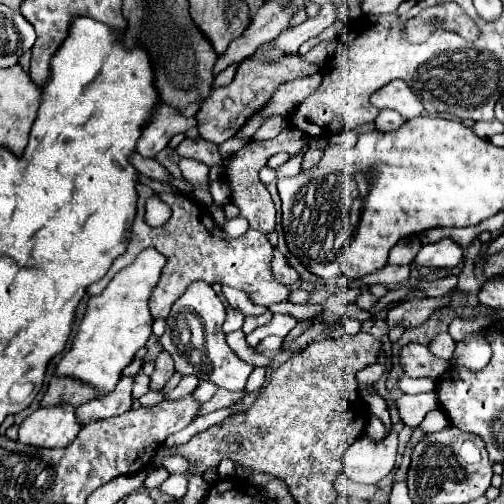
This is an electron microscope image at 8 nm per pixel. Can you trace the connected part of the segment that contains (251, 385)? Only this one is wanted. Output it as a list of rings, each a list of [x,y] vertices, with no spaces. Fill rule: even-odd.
[[[256,367],[254,369],[254,371],[250,374],[246,383],[245,390],[247,391],[247,394],[262,387],[265,381],[265,374],[266,369],[264,367]]]

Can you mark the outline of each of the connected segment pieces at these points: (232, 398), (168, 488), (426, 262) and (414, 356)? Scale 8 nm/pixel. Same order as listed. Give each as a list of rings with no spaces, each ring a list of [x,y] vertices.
[[[218,388],[216,394],[208,402],[205,402],[200,406],[198,416],[208,414],[223,407],[230,407],[233,403],[243,399],[245,395],[245,390],[231,392],[224,388]]]
[[[184,472],[184,474],[172,474],[162,486],[160,490],[170,494],[172,498],[182,498],[187,492],[188,480],[192,478],[192,472]]]
[[[440,240],[434,244],[426,244],[414,258],[416,266],[424,268],[454,268],[462,262],[464,252],[452,240]]]
[[[408,344],[400,350],[402,368],[410,378],[422,378],[422,376],[444,376],[444,372],[450,370],[450,362],[444,358],[434,356],[426,346],[420,344]]]

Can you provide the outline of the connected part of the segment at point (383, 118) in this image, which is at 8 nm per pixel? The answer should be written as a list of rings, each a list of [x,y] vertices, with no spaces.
[[[380,110],[378,118],[376,118],[376,128],[378,130],[384,130],[384,132],[396,130],[402,124],[404,124],[404,118],[398,112],[394,112],[394,110]]]

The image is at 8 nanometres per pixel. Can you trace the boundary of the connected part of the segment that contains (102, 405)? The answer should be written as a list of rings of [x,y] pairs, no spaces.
[[[124,376],[120,380],[120,384],[116,384],[116,388],[112,392],[108,392],[108,396],[98,396],[98,398],[90,400],[88,404],[78,406],[76,408],[78,422],[84,426],[90,420],[112,418],[112,416],[120,416],[126,410],[130,410],[132,384],[134,384],[134,376]]]

